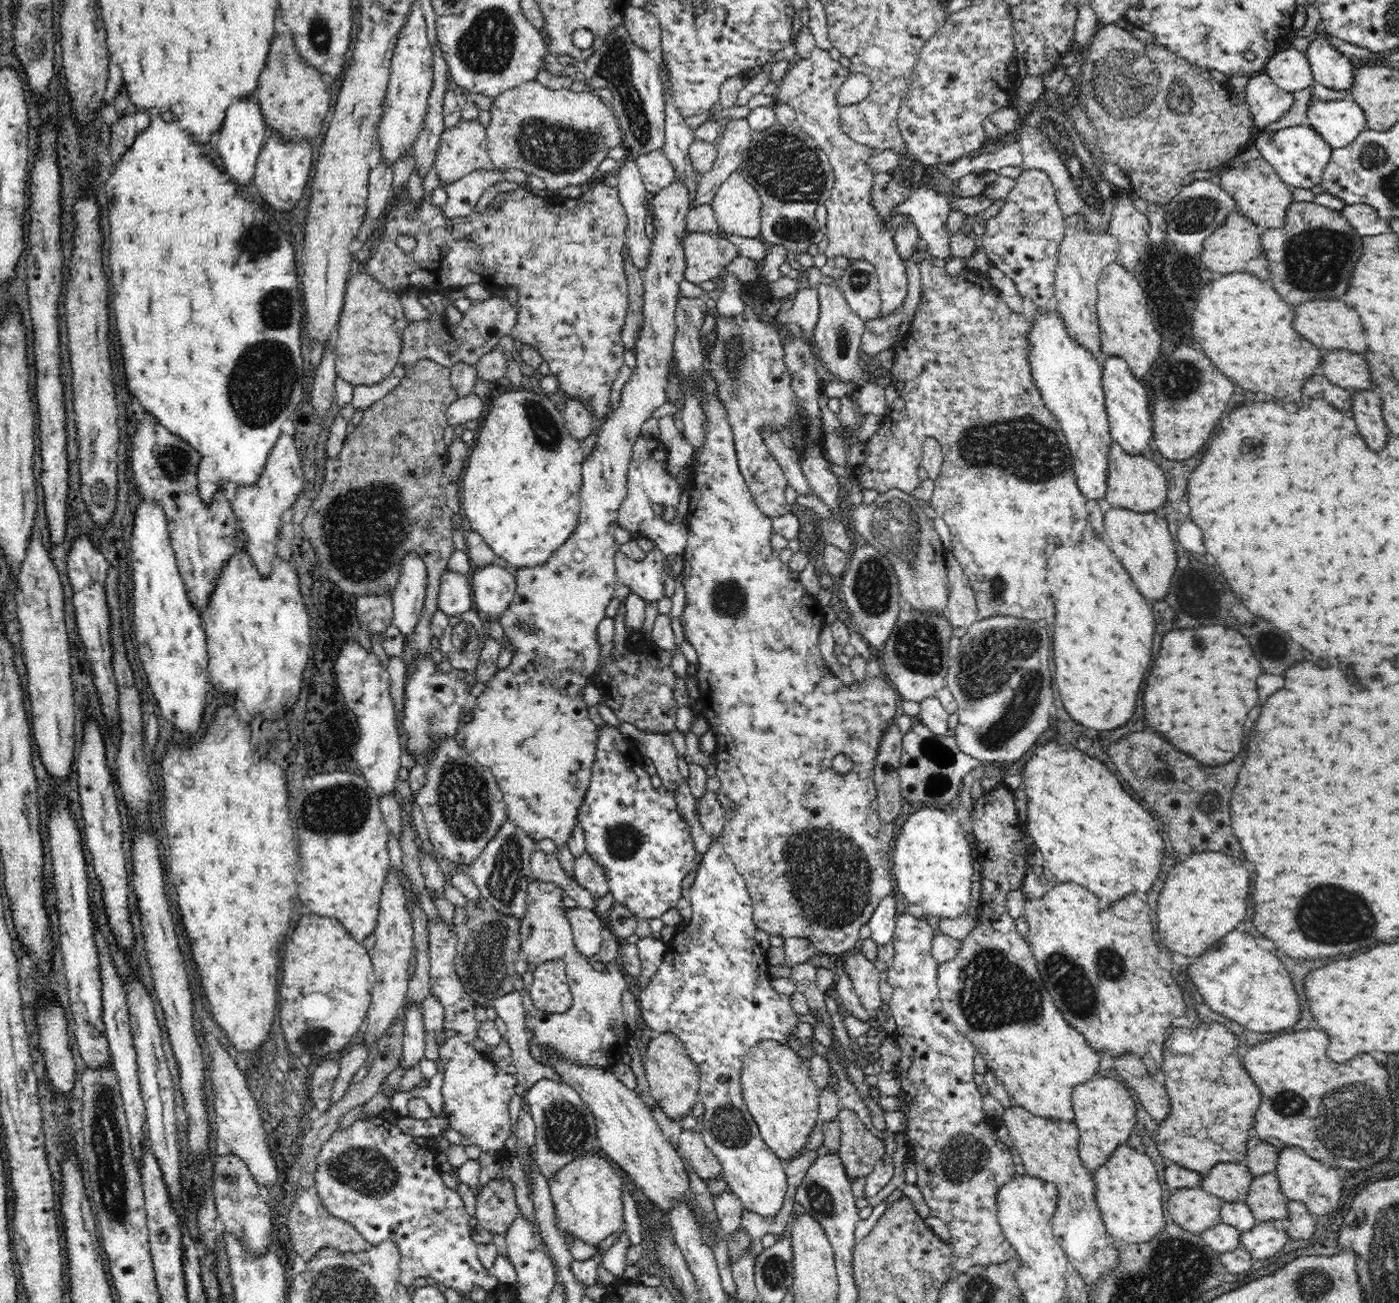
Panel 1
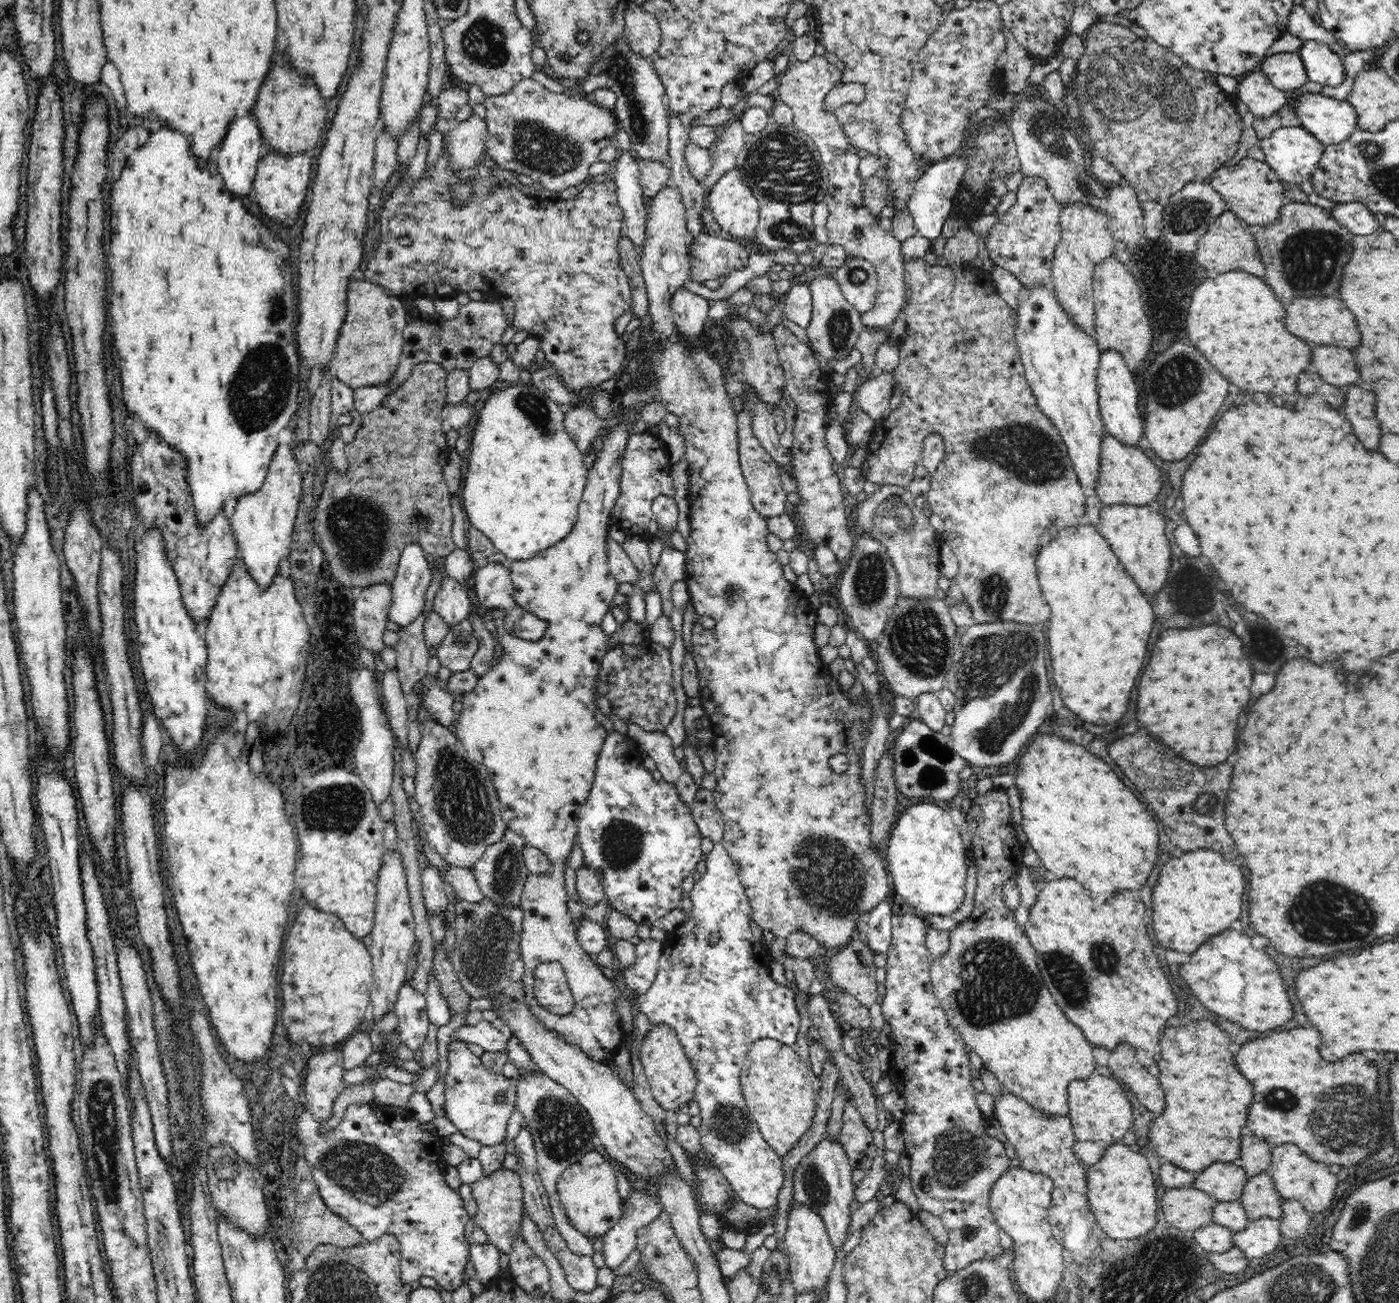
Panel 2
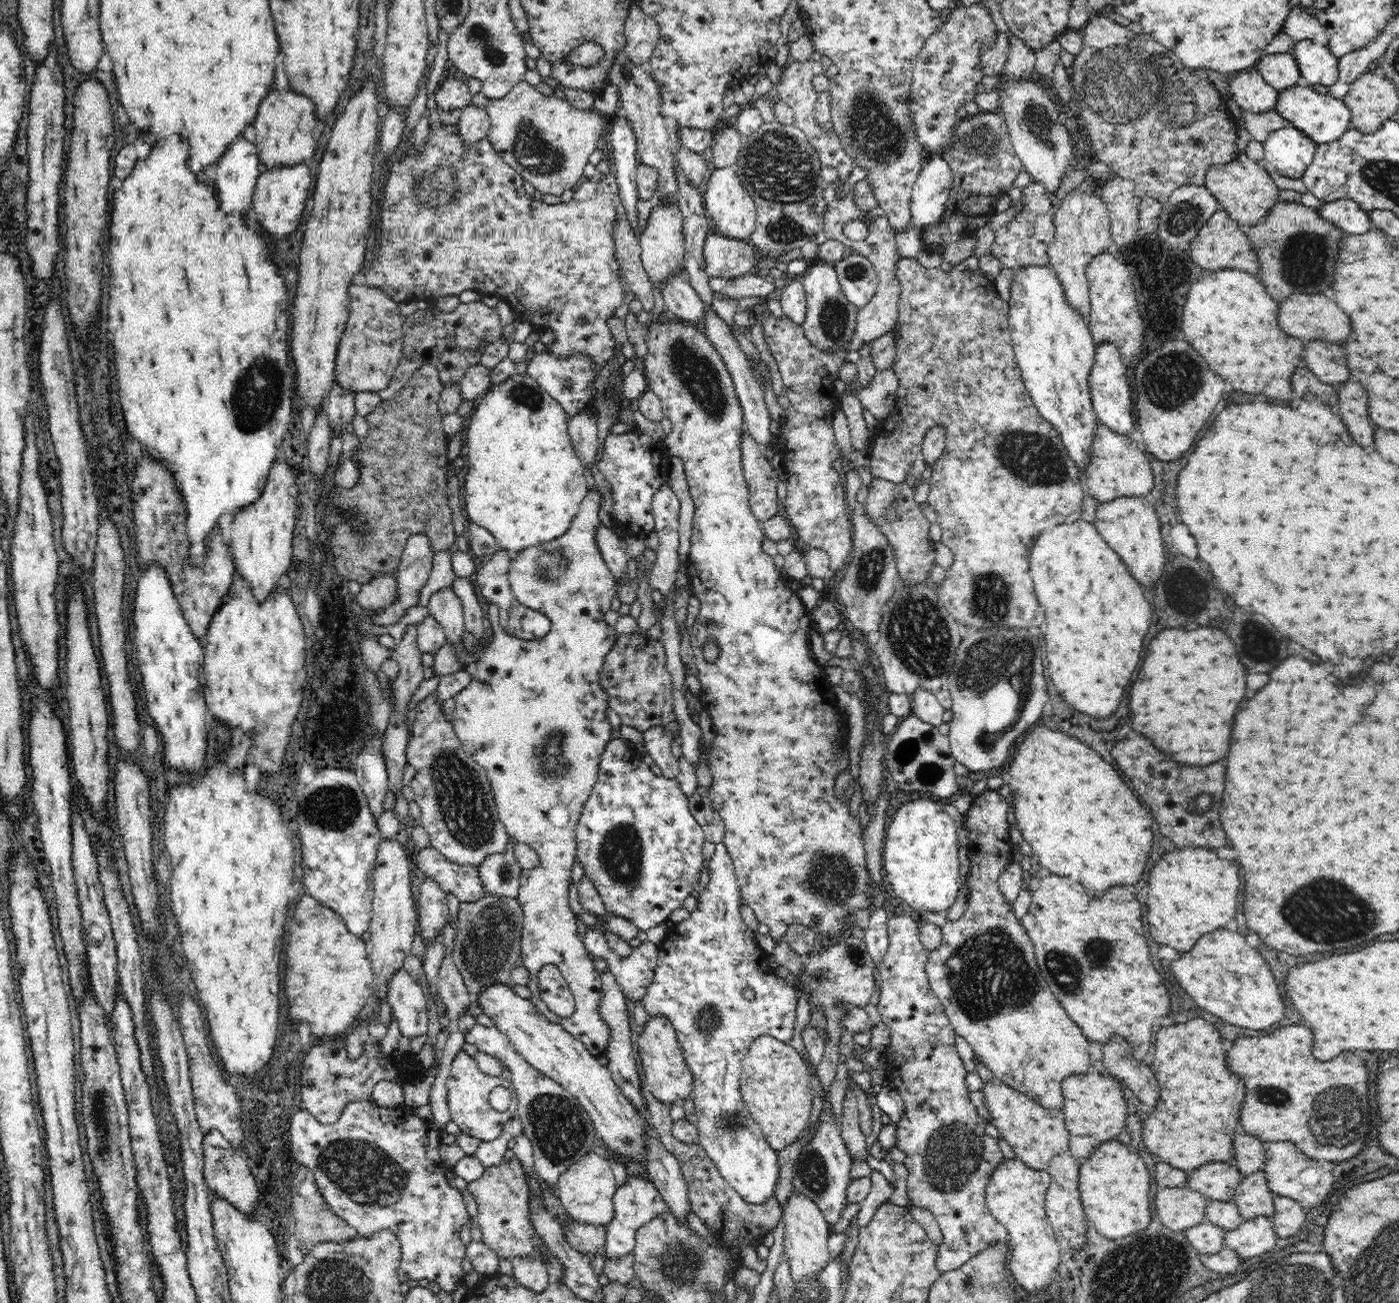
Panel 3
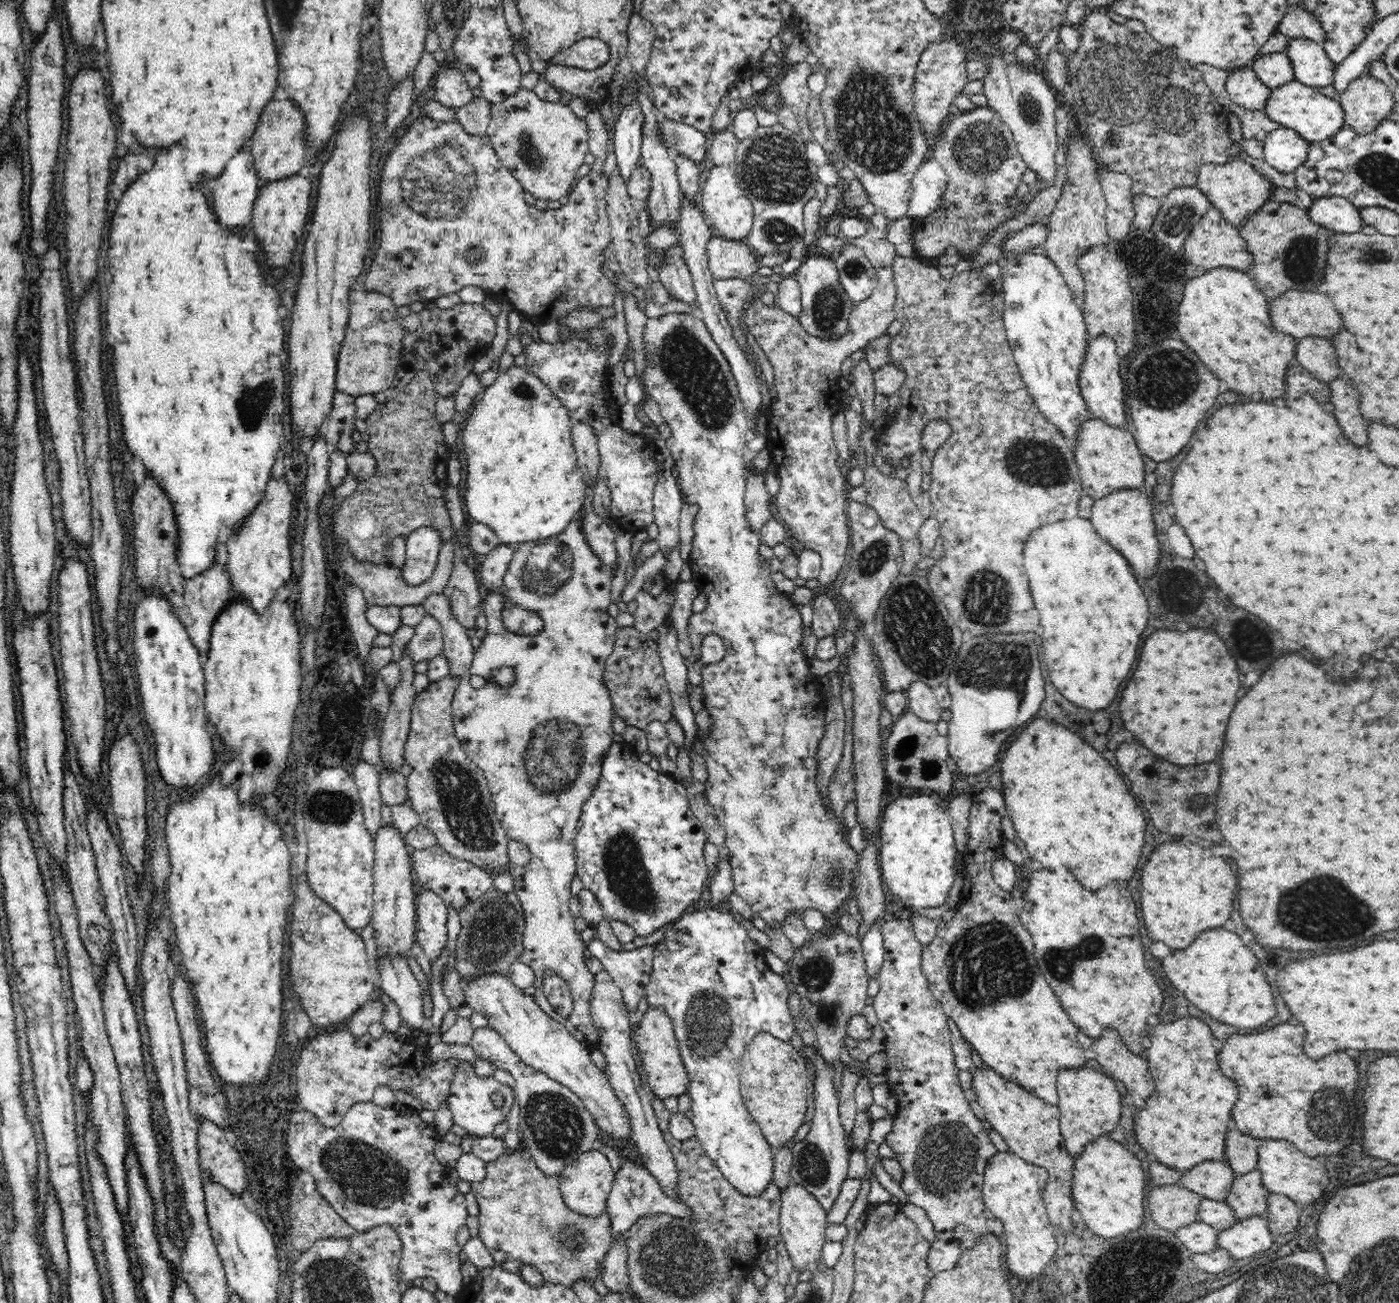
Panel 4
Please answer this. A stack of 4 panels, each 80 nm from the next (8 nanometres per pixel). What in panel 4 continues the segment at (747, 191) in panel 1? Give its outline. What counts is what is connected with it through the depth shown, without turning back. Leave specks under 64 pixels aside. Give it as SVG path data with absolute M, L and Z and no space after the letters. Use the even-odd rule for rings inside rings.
M707 164L700 187L698 202L703 211L704 221L713 232L713 237L724 237L732 241L744 241L753 225L754 210L750 199L739 185L734 167L731 165L716 167Z

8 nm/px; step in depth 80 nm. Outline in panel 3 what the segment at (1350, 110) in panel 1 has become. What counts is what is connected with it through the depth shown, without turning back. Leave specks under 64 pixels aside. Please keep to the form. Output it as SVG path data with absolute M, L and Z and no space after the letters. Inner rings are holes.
M1302 82L1279 91L1278 102L1274 104L1274 109L1280 113L1282 119L1290 121L1292 127L1302 131L1317 145L1334 142L1351 128L1350 109L1343 100L1328 94L1320 94Z

